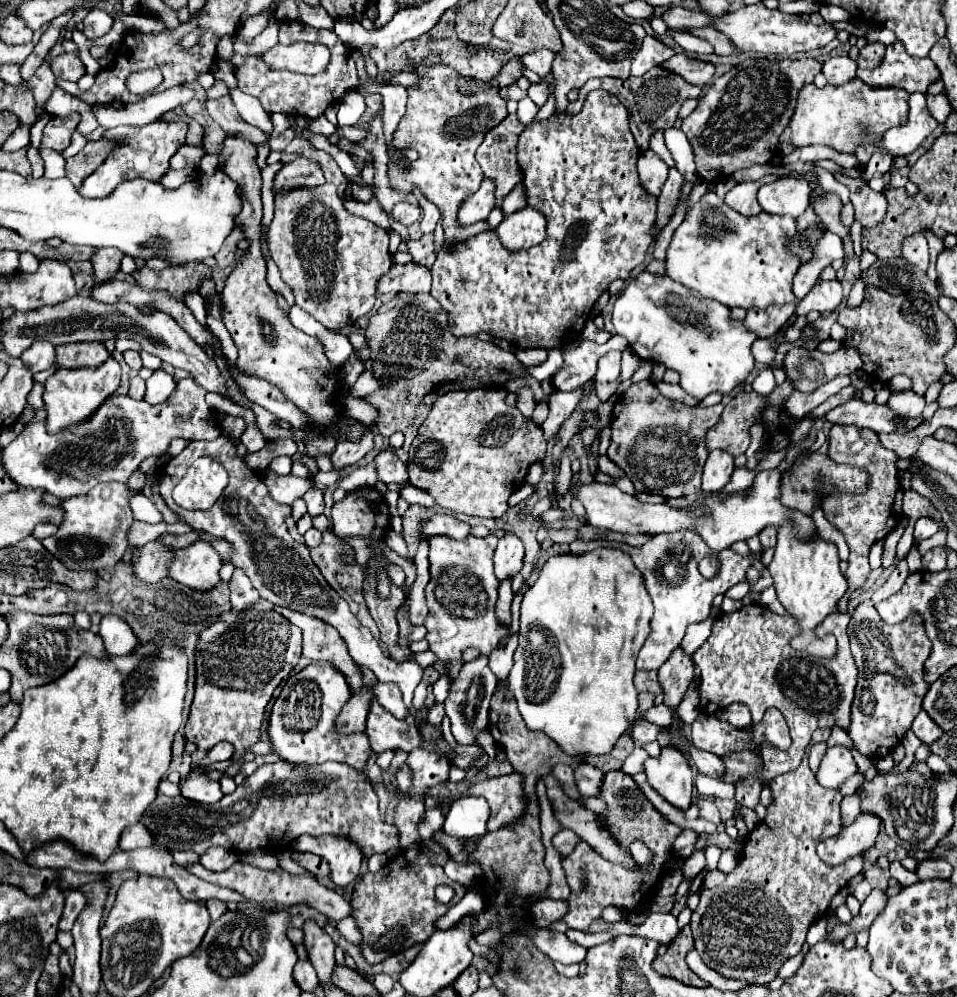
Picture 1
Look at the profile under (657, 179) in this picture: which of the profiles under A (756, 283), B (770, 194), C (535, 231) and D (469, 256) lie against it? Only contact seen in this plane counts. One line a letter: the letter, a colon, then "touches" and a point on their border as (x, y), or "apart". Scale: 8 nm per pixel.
A: apart
B: apart
C: apart
D: touches (640, 180)

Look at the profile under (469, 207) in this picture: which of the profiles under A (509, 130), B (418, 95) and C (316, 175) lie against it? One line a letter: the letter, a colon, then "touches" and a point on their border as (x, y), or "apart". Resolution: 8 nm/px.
A: touches (495, 186)
B: touches (462, 204)
C: apart

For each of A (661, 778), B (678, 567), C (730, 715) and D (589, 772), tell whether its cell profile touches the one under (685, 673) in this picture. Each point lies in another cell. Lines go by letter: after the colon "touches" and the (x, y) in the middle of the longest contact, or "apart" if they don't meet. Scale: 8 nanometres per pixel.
A: apart
B: touches (668, 658)
C: apart
D: apart

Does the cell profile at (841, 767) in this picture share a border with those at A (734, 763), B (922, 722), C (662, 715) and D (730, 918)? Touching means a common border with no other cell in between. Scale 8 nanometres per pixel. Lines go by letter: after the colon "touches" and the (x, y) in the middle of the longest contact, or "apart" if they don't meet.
A: apart
B: apart
C: apart
D: touches (823, 786)

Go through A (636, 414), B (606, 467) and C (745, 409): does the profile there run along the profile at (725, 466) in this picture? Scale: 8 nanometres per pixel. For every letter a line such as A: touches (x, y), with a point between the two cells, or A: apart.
A: touches (702, 471)
B: apart
C: touches (723, 450)

